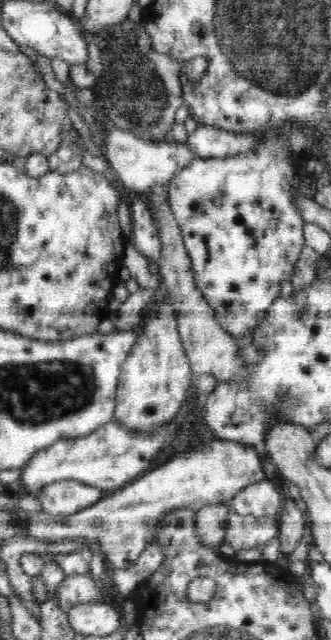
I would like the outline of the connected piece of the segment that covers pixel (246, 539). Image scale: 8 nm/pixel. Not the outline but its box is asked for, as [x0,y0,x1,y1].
[222,510,280,553]

